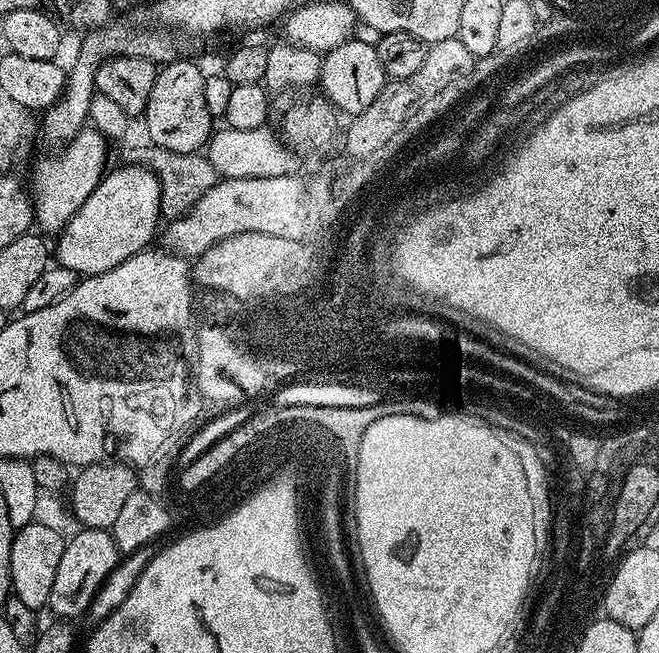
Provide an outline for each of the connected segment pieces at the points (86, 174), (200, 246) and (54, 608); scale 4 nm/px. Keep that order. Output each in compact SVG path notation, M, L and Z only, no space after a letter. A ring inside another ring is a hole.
M91 126L85 127L73 140L59 149L57 156L48 156L32 168L30 195L34 209L34 220L39 231L44 234L59 234L78 214L78 206L94 194L94 186L104 177L106 165L104 155L108 152L109 141Z
M292 174L280 177L217 179L215 186L202 194L202 198L198 198L196 205L185 216L175 217L169 223L172 225L163 229L163 247L178 256L198 258L206 250L210 250L210 246L234 234L257 232L297 240L302 234L299 191L297 179Z
M80 528L73 536L67 537L62 550L62 562L58 562L58 574L54 574L54 587L50 590L47 611L53 612L56 618L82 617L89 611L92 600L99 594L100 588L107 581L109 575L122 560L120 547L114 542L111 531L107 528Z

